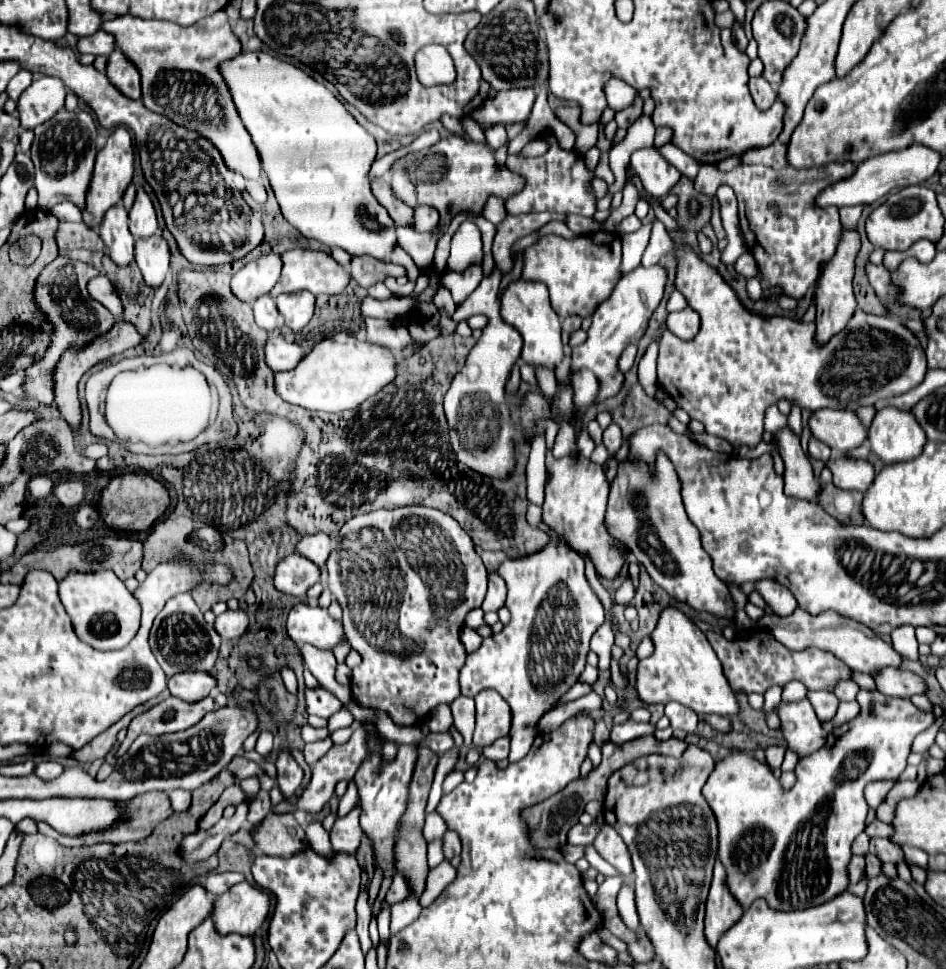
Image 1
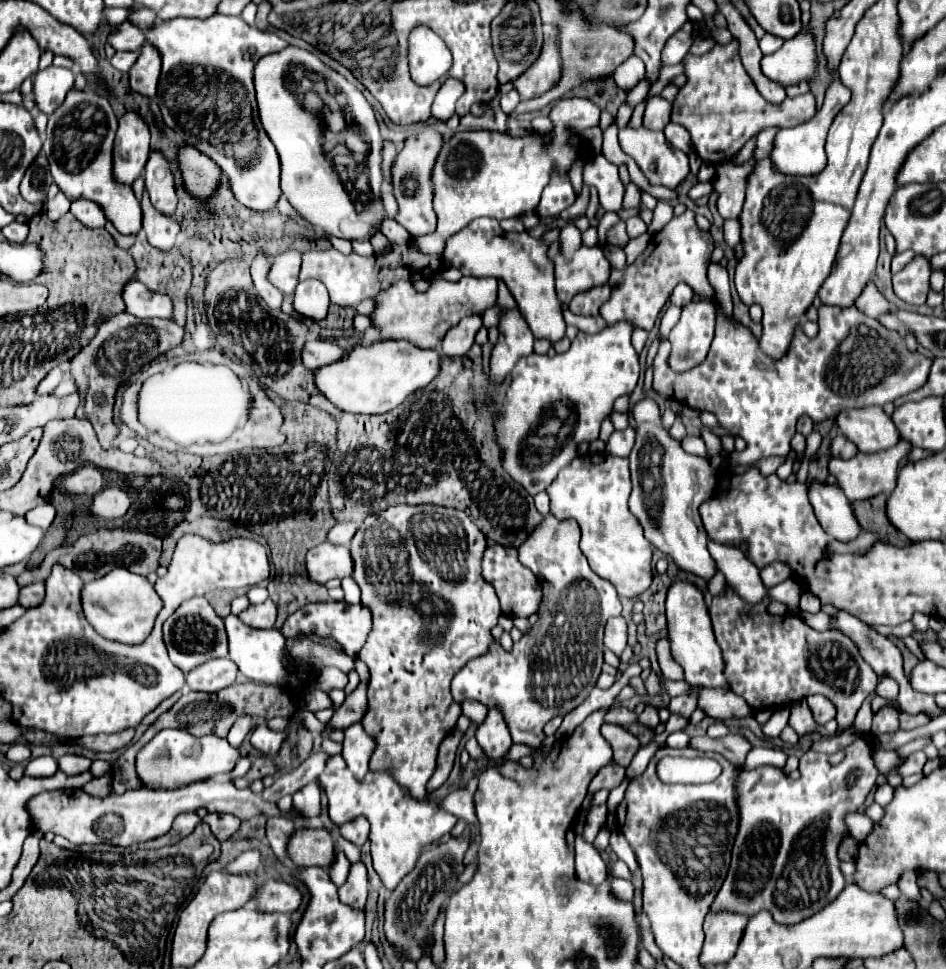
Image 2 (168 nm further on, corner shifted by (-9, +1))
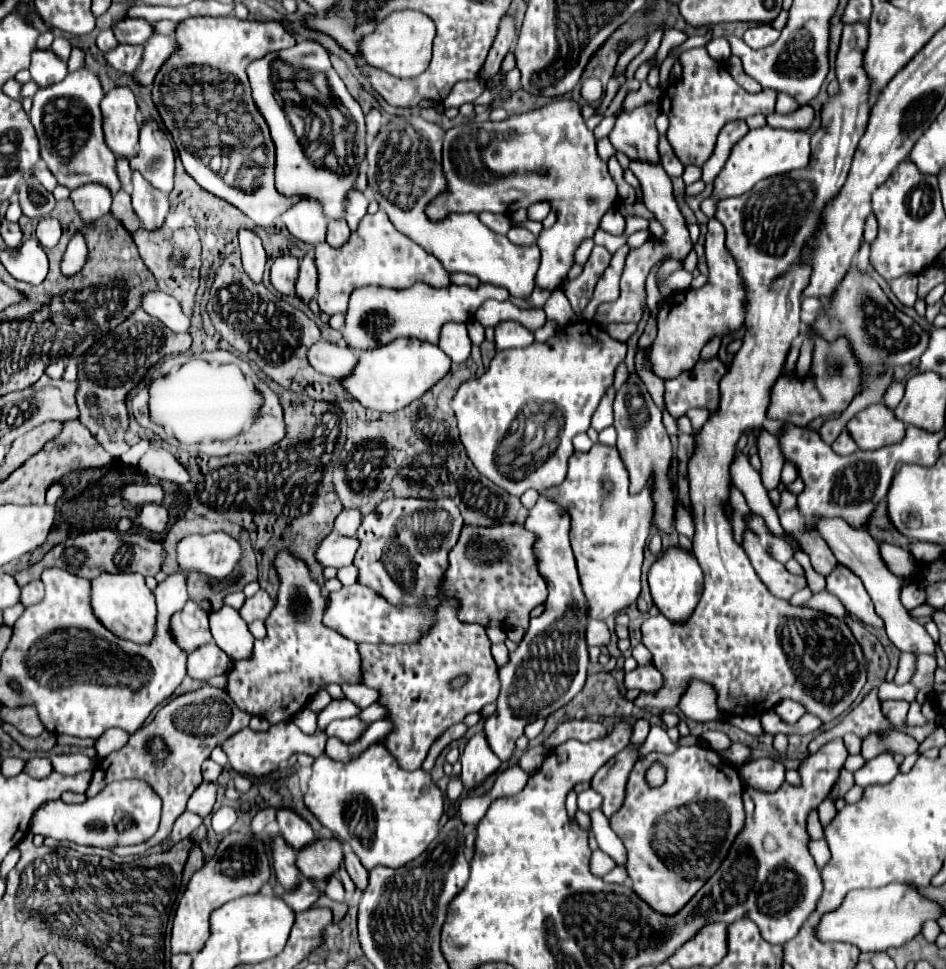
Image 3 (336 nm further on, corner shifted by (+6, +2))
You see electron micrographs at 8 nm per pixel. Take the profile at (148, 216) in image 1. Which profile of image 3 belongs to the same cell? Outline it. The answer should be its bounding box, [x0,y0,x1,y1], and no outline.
[129,123,175,195]

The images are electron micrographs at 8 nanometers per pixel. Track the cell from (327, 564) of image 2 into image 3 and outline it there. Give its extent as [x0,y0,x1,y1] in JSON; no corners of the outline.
[315,533,357,567]

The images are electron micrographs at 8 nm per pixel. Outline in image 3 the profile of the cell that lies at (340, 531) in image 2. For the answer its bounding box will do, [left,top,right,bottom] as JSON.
[333,509,361,537]

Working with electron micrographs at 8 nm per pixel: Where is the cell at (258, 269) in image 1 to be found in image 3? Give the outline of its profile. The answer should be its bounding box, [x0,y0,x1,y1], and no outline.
[271,255,299,295]

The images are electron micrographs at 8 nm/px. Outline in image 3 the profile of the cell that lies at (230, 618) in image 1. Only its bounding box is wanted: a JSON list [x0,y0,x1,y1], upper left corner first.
[239,591,273,623]

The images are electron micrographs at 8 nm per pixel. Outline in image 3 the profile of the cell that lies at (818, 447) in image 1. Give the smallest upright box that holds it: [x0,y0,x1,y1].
[831,431,857,455]

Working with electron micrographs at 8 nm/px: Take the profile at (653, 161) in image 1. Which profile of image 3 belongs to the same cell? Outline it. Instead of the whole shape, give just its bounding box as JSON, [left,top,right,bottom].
[609,103,661,165]

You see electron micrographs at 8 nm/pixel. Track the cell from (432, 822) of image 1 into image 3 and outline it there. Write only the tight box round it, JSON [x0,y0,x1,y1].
[305,743,443,871]

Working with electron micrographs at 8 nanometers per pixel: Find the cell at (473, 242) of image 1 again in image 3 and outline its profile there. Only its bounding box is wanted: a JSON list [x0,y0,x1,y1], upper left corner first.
[367,115,539,299]

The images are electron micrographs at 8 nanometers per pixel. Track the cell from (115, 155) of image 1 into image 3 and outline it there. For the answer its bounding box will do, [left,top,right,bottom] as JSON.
[103,87,139,159]

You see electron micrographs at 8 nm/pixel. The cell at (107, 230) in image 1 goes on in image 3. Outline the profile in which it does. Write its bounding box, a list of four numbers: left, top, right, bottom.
[29,69,121,193]

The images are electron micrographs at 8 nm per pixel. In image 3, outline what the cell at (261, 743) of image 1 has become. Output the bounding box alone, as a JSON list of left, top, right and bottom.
[223,721,327,775]

